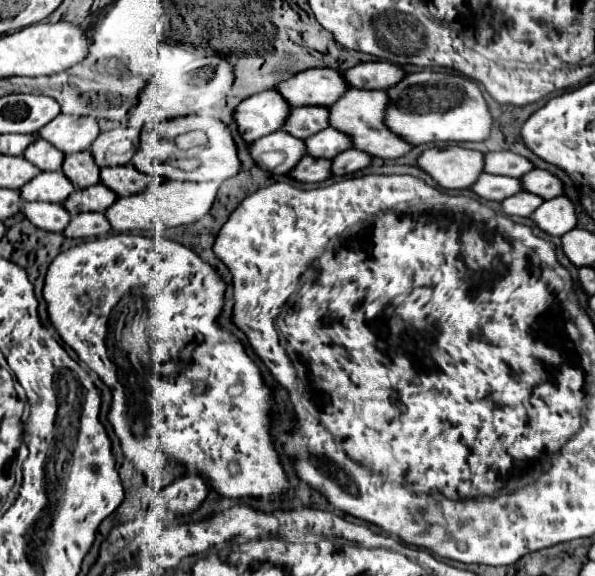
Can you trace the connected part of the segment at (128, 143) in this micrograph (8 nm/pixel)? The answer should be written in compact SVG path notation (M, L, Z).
M117 127L113 131L105 131L89 145L89 151L95 159L97 167L117 167L127 165L131 155L135 155L135 147L139 143L139 131L129 127Z

